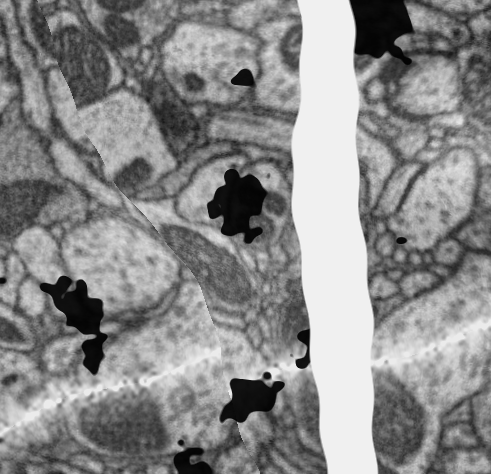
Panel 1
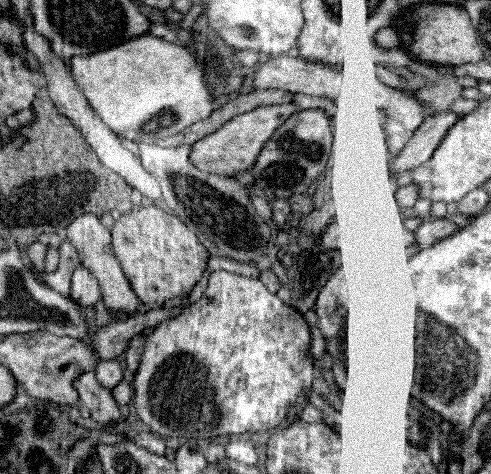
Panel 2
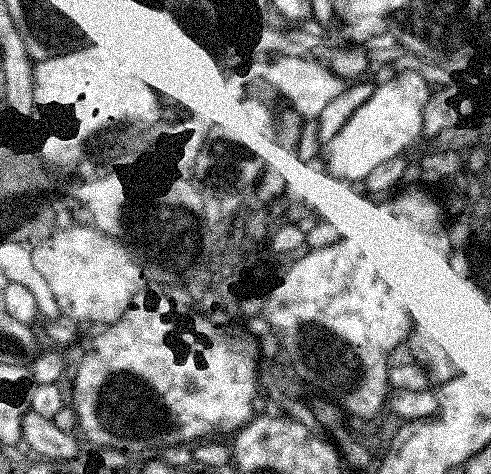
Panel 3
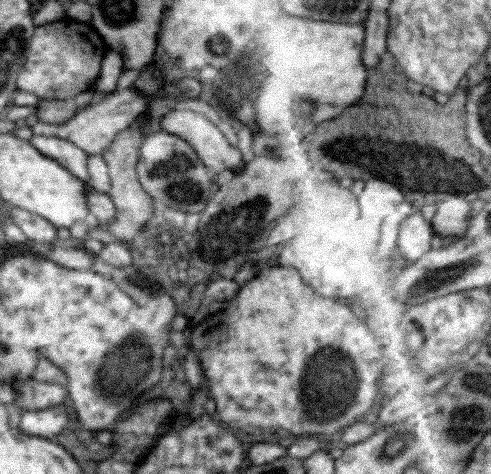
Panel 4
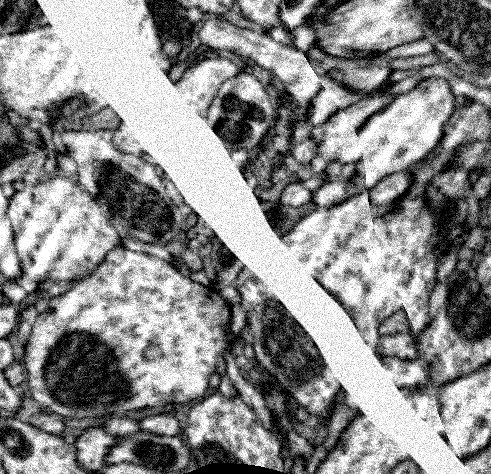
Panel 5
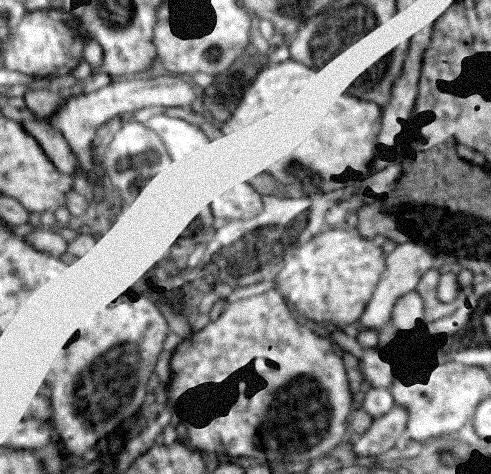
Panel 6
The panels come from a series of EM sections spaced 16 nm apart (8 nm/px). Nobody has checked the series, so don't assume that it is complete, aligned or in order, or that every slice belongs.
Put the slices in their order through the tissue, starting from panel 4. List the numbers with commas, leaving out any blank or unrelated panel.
4, 3, 5, 6, 1, 2

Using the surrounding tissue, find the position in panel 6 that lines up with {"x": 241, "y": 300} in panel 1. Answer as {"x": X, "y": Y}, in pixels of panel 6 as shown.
{"x": 237, "y": 274}

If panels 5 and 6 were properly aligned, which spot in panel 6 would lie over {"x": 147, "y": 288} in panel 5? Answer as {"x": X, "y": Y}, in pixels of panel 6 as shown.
{"x": 245, "y": 333}

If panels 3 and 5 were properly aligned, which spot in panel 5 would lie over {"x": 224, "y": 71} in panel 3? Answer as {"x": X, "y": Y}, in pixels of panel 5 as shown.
{"x": 189, "y": 59}

